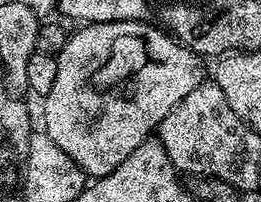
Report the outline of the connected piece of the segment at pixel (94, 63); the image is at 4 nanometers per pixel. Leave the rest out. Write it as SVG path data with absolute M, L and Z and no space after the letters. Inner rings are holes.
M148 21L91 22L77 28L81 30L74 29L67 44L55 55L55 85L43 100L43 133L51 136L51 140L55 140L55 144L59 144L59 148L63 148L90 179L96 180L120 170L121 165L129 161L131 152L150 139L152 130L154 133L160 127L167 112L171 112L171 108L175 108L175 104L206 77L207 70L201 67L202 55L194 54L164 29L149 25Z

